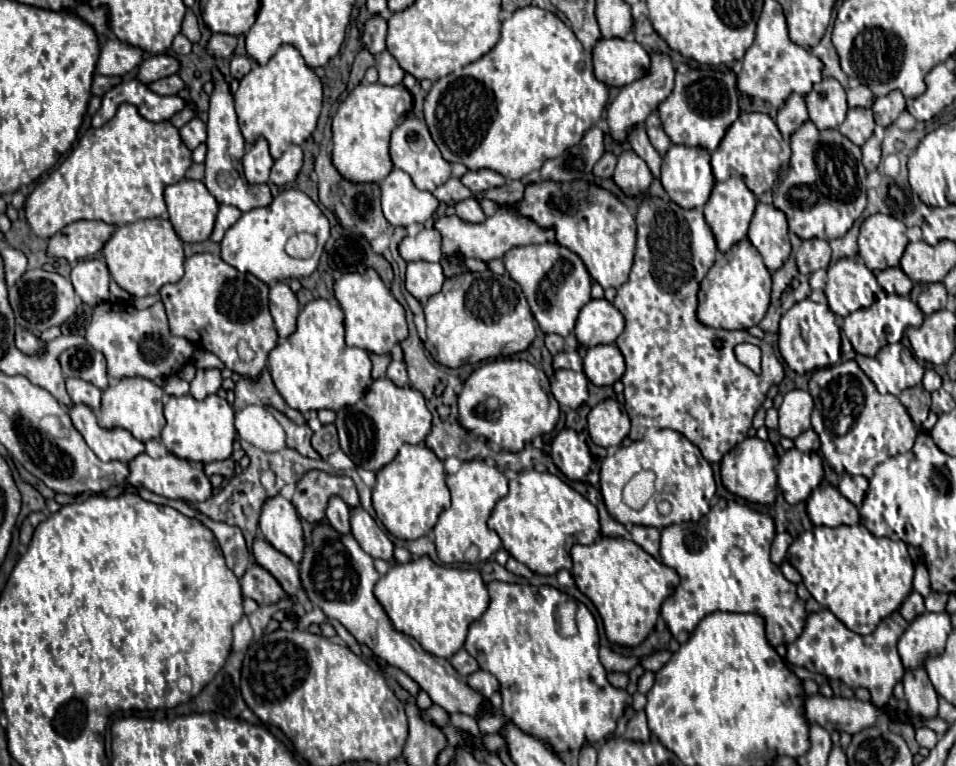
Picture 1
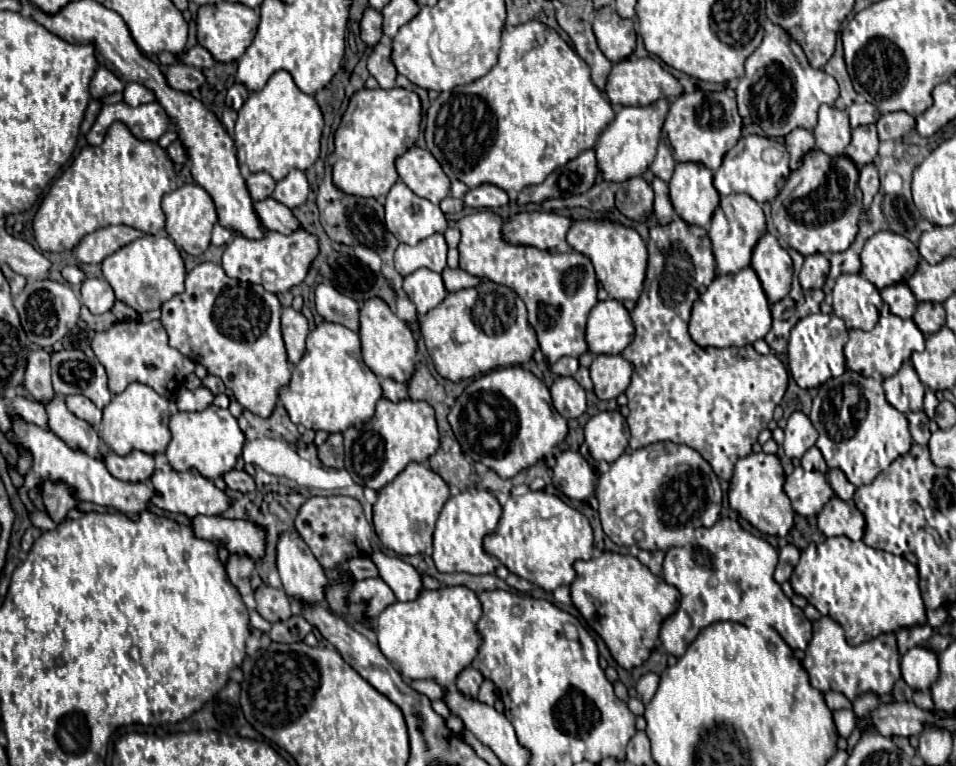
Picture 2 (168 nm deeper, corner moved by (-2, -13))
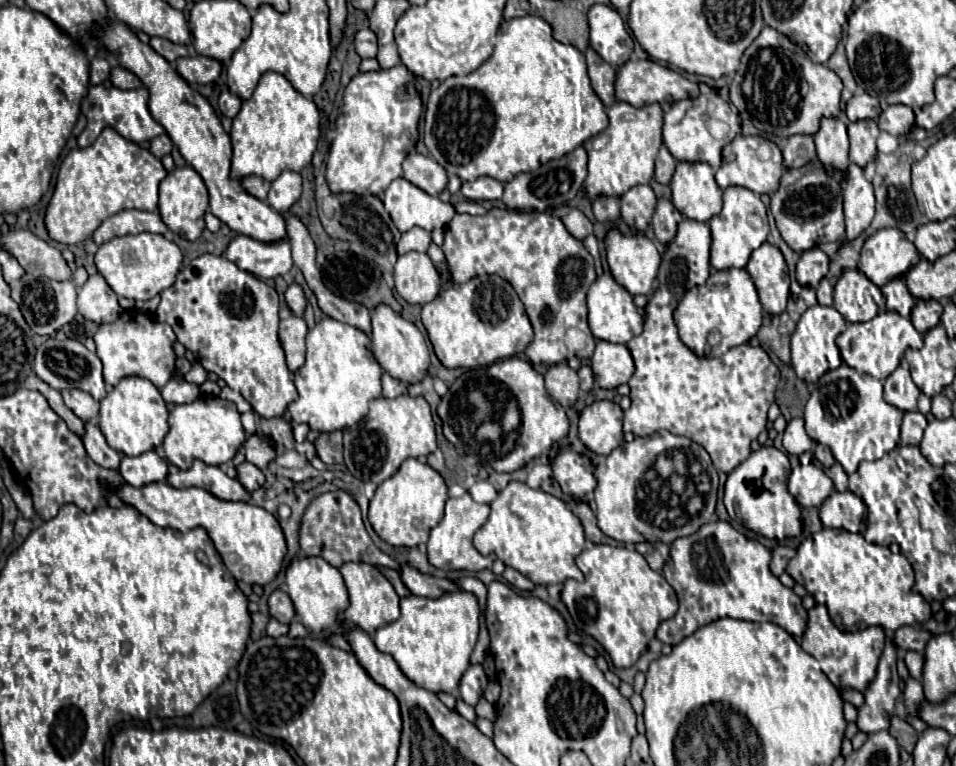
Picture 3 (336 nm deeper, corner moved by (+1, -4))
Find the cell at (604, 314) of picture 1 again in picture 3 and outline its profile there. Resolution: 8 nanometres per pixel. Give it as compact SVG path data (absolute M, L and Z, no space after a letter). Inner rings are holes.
M604 272L588 290L588 324L594 338L618 344L626 344L630 338L642 332L642 316L638 314L632 296L612 278L610 272Z

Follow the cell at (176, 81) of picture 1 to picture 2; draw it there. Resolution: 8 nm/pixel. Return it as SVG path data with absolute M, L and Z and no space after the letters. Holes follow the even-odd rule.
M127 83L125 91L123 91L123 101L127 101L127 105L151 103L151 101L155 101L155 93L139 83Z

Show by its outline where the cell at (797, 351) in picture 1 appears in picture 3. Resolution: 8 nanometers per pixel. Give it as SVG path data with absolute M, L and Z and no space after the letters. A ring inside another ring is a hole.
M816 304L800 316L790 340L792 368L798 378L806 382L816 382L828 370L824 348L828 326L834 322L844 322L834 306Z

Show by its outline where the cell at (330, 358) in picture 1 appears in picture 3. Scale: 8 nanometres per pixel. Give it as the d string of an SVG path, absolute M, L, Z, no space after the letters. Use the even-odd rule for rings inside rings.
M324 318L306 336L306 364L294 372L298 400L290 402L288 414L316 432L344 430L368 414L368 402L380 396L382 368L368 352L368 336L344 322Z

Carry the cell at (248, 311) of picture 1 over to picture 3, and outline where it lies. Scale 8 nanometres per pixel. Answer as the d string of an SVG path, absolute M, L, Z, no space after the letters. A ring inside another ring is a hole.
M202 254L182 268L176 284L166 288L160 296L162 300L156 318L172 326L178 342L190 350L208 372L218 374L232 390L238 390L260 416L276 418L286 414L288 404L296 400L296 388L278 336L278 294L272 286L264 284L258 276L240 270L234 262L222 256Z

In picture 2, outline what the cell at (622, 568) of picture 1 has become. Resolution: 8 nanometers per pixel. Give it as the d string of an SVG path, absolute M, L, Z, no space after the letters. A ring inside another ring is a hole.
M601 553L589 561L577 561L577 579L571 585L571 599L587 625L605 641L613 659L623 669L639 667L651 655L659 629L677 609L679 591L653 575L637 557Z

